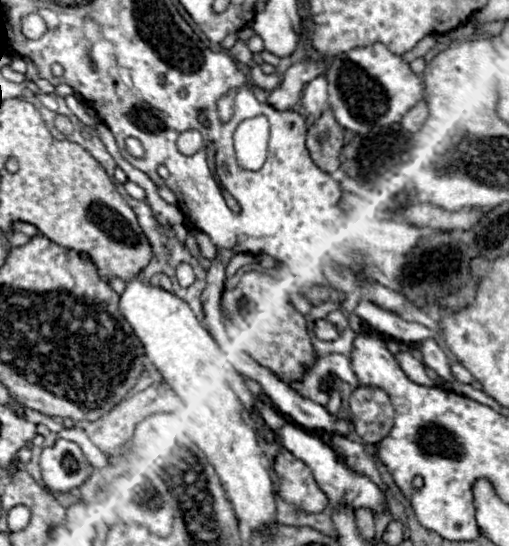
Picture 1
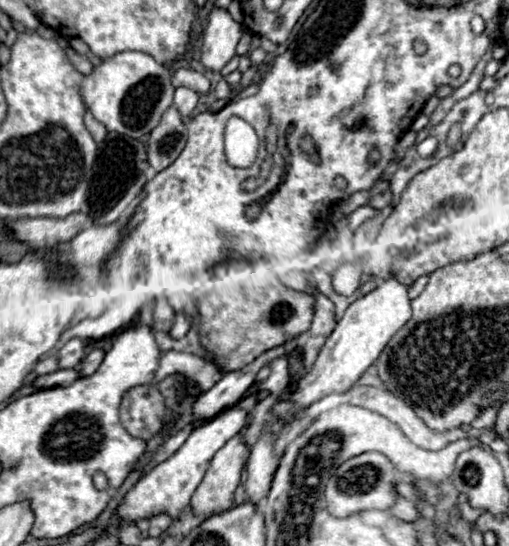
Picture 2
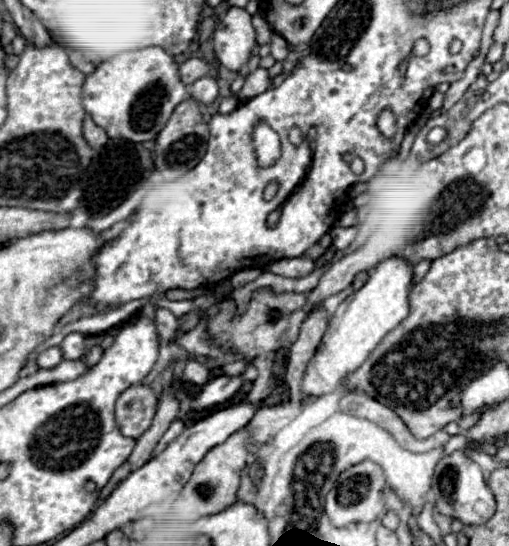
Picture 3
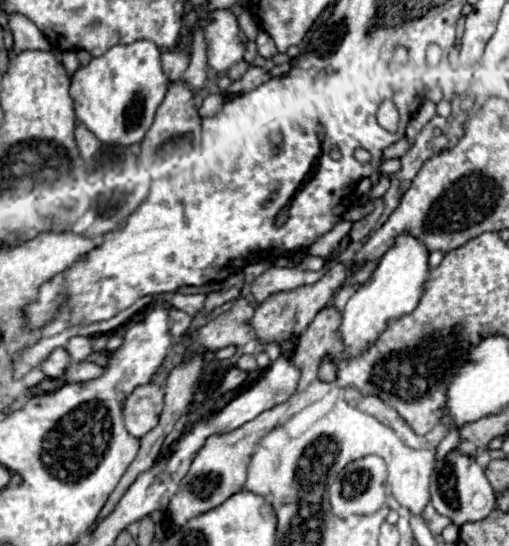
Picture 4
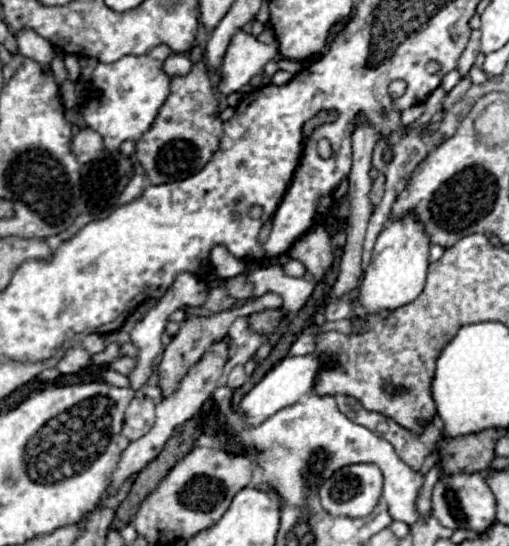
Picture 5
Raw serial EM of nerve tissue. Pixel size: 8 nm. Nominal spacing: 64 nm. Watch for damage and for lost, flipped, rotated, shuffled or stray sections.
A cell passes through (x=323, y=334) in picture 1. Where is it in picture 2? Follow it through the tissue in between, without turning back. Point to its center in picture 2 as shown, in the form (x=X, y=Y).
(x=181, y=327)

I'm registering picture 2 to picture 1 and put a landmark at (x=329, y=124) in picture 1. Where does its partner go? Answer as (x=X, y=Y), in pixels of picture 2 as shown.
(x=166, y=127)

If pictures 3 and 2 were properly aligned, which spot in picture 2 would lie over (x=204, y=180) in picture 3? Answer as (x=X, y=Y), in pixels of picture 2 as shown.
(x=184, y=171)

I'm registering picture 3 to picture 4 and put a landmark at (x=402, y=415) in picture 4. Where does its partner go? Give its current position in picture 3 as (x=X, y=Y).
(x=401, y=421)

